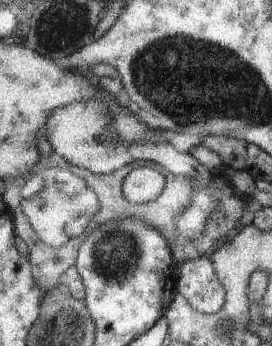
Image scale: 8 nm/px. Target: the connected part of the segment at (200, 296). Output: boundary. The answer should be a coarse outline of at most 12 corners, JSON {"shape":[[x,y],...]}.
{"shape":[[205,257],[181,264],[177,293],[200,316],[221,311],[227,295]]}

